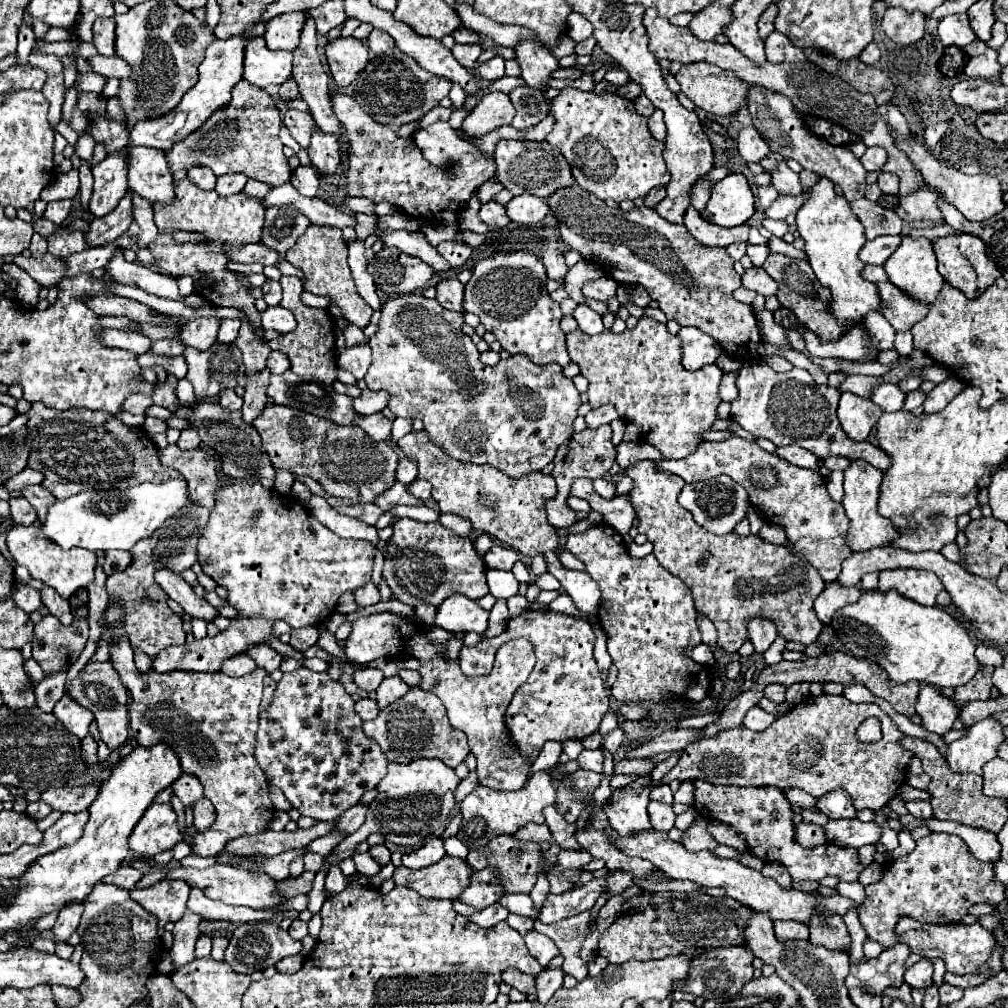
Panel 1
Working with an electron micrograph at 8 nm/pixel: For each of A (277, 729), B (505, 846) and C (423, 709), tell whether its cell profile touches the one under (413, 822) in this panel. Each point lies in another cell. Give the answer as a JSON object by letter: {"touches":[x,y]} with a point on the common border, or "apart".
{"A":{"touches":[384,774]},"B":"apart","C":{"touches":[424,757]}}

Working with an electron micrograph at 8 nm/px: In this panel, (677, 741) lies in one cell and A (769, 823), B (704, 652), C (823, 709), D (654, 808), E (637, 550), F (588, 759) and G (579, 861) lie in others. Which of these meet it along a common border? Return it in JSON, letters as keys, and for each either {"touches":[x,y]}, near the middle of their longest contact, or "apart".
{"A":"apart","B":"apart","C":{"touches":[692,742]},"D":"apart","E":"apart","F":"apart","G":"apart"}

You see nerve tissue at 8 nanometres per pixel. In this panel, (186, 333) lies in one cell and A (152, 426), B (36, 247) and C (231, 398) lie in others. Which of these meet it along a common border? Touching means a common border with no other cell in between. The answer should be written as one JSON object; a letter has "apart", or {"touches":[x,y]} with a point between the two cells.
{"A":"apart","B":"apart","C":"apart"}

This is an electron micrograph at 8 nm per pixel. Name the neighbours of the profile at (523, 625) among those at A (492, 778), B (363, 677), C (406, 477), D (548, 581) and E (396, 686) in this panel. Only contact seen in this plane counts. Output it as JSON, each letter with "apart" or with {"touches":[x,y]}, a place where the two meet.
{"A":{"touches":[513,693]},"B":"apart","C":"apart","D":"apart","E":"apart"}

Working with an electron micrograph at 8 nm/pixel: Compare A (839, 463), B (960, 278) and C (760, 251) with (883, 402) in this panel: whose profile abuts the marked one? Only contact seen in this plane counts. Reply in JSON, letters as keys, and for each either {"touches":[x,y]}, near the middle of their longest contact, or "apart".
{"A":"apart","B":"apart","C":"apart"}

